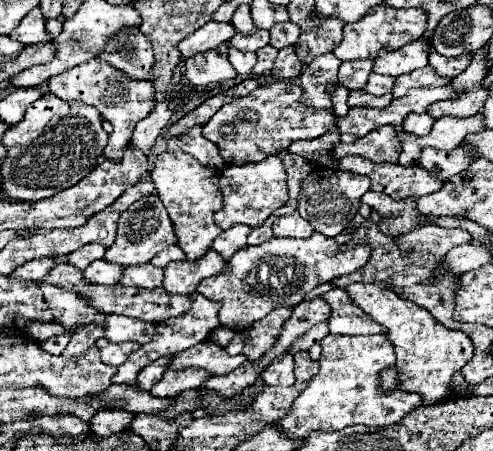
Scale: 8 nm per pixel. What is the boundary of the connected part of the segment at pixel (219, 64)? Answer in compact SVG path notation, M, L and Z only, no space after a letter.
M226 44L210 52L190 56L184 64L186 64L186 76L194 86L208 86L210 82L220 82L236 76L236 70L228 60Z

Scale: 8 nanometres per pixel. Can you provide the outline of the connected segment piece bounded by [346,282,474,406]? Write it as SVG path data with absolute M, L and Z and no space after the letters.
M380 282L374 284L352 284L346 288L348 296L360 310L364 310L372 320L388 328L388 340L396 350L396 366L400 374L400 390L418 392L422 404L430 406L442 400L450 392L450 378L454 372L462 370L464 364L474 356L474 344L464 332L454 332L444 328L440 322L434 322L428 310L398 298L392 290L384 290Z

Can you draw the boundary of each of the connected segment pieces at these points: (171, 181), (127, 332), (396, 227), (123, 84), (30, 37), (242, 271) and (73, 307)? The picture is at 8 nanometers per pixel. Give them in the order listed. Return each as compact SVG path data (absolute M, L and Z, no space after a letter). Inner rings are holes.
M160 152L154 160L152 182L156 186L156 194L170 214L178 246L184 250L186 258L202 258L208 252L212 240L222 232L214 222L214 214L222 208L218 176L212 174L206 166L200 166L200 162L196 162L196 158L192 158L190 154Z
M108 314L106 316L106 328L104 328L104 336L110 342L150 342L152 336L156 332L156 324L150 322L142 322L136 318L128 318L128 316L118 316L118 314Z
M366 192L362 202L370 204L370 208L376 210L384 218L384 222L380 224L380 232L384 232L388 236L400 236L400 234L412 232L422 226L422 222L420 222L422 214L416 210L414 200L396 202L396 200L388 198L386 194Z
M98 58L50 78L48 90L62 100L78 100L94 106L100 112L102 120L108 120L114 126L114 132L109 135L108 143L104 148L104 158L112 162L120 162L124 150L130 146L130 138L136 124L154 110L154 86L150 82L130 80L120 70L112 68L108 62Z
M34 8L32 12L28 12L24 16L24 22L20 22L20 26L16 30L12 30L10 38L18 40L18 42L22 42L26 46L48 42L50 36L48 36L48 32L44 28L44 18L42 18L40 8Z
M314 232L310 238L270 238L258 246L246 246L238 250L228 262L224 274L204 278L198 286L198 292L212 302L220 302L220 324L232 330L244 330L254 320L264 318L276 306L298 306L304 296L316 288L318 284L330 282L338 276L352 274L366 266L372 256L372 248L368 244L348 246L344 252L336 244L336 240L326 238Z
M40 284L40 290L54 314L54 322L72 328L76 326L76 322L80 324L96 324L100 328L104 328L104 316L98 310L92 310L90 302L78 298L78 294L74 290L60 290L58 286L50 286L50 284Z

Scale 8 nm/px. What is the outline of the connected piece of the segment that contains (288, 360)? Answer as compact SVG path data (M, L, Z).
M284 354L270 362L270 366L262 372L262 380L266 386L292 386L294 378L294 360L292 354Z

